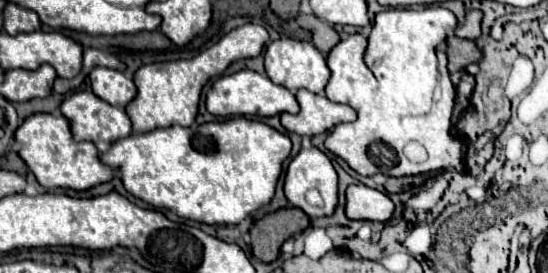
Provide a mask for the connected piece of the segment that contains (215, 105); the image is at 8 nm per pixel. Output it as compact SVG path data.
M241 70L231 76L221 76L219 80L215 80L207 92L205 106L207 106L207 112L211 112L213 116L223 116L223 118L227 116L269 118L269 116L277 116L283 112L289 112L289 114L299 112L299 104L287 88L273 84L265 74L257 74L253 70Z

